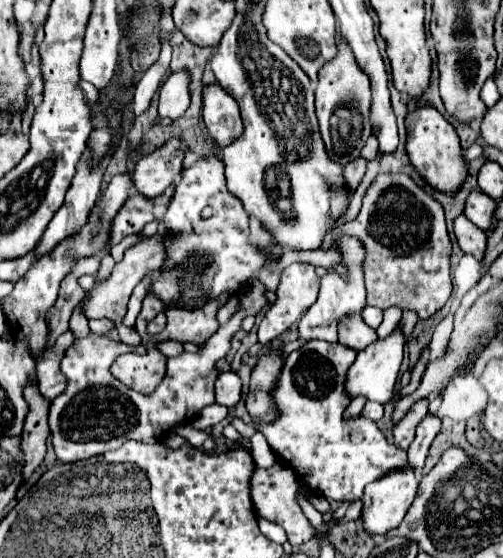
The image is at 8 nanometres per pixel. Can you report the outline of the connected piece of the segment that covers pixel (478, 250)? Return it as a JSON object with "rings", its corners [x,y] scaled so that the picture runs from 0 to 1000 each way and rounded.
{"rings":[[[913,385],[905,392],[905,425],[913,443],[940,457],[948,468],[960,468],[964,443],[968,443],[968,418],[960,418],[952,407],[944,407],[924,385]]]}

